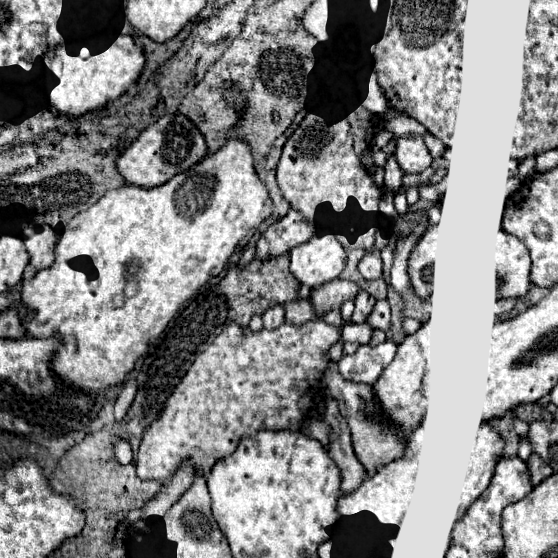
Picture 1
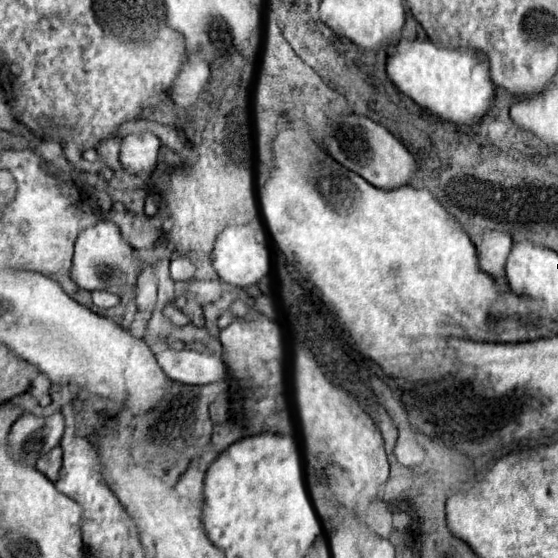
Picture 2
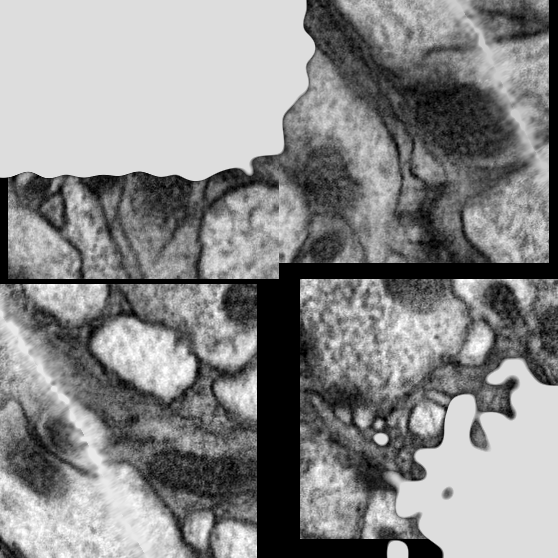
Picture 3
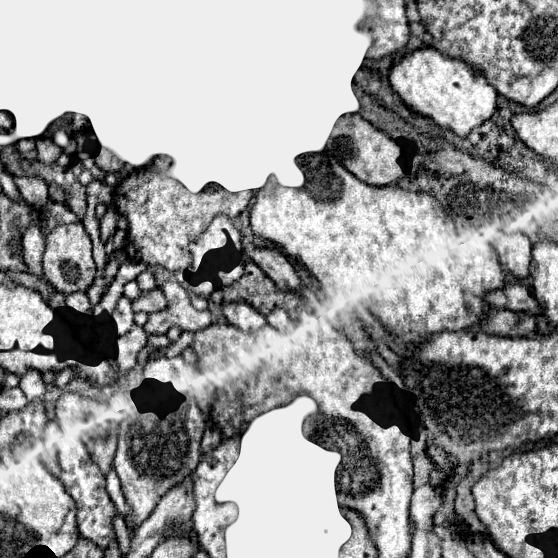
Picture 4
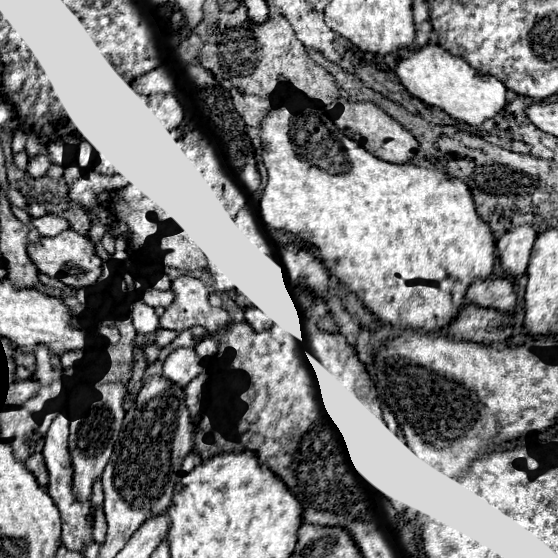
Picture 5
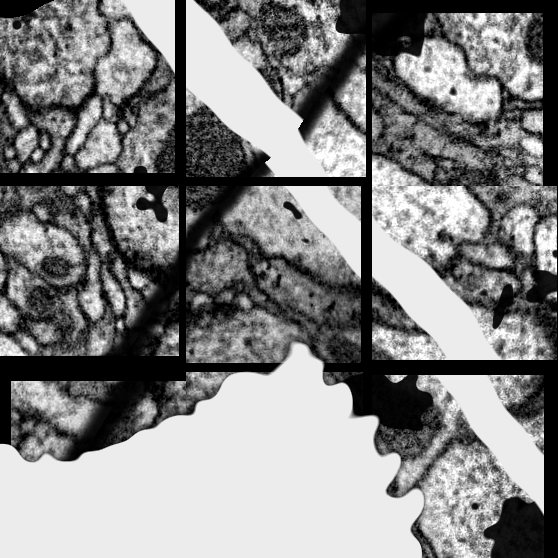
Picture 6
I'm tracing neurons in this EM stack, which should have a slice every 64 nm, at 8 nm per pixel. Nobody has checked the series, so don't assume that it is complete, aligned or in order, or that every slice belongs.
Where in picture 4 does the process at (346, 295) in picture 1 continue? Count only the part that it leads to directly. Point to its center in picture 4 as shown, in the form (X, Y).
(154, 301)

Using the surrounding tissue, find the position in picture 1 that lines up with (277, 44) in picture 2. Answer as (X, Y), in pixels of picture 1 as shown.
(247, 39)

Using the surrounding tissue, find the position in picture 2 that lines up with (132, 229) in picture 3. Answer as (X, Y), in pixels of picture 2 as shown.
(132, 482)

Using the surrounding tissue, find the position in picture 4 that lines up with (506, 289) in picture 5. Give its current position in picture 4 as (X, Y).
(515, 292)

